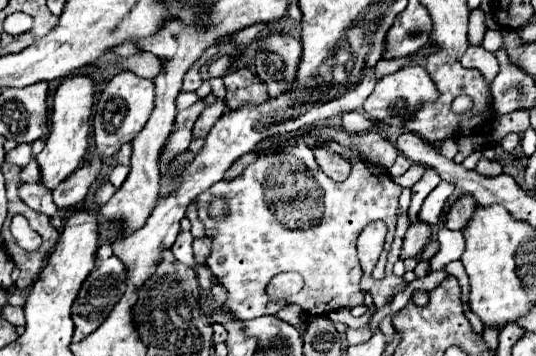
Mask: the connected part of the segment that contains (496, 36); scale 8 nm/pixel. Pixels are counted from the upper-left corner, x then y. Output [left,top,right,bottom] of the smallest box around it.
[482,29,502,53]

